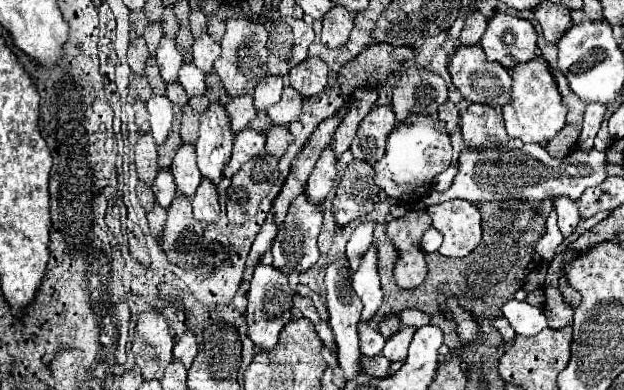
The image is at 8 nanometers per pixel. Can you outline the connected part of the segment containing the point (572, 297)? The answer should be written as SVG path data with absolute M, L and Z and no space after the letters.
M562 274L559 279L559 291L563 293L563 299L565 299L573 309L576 309L579 306L581 295L579 295L577 291L573 291L573 287L571 287L571 285L567 285L564 274Z

